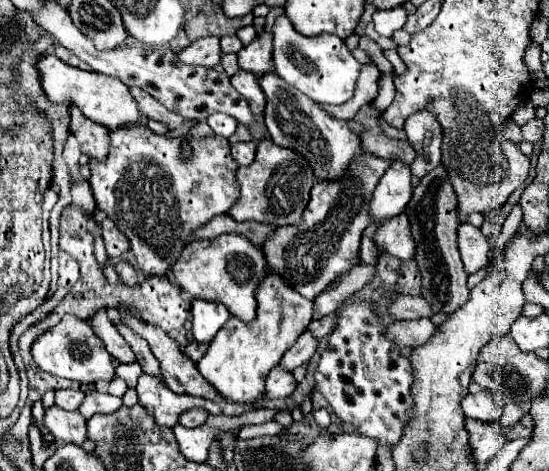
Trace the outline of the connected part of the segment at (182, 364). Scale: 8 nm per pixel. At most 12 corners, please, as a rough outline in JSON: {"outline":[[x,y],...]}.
{"outline":[[127,308],[119,314],[149,342],[165,384],[177,394],[203,396],[226,416],[254,404],[229,402],[199,374],[177,342],[141,322]]}

